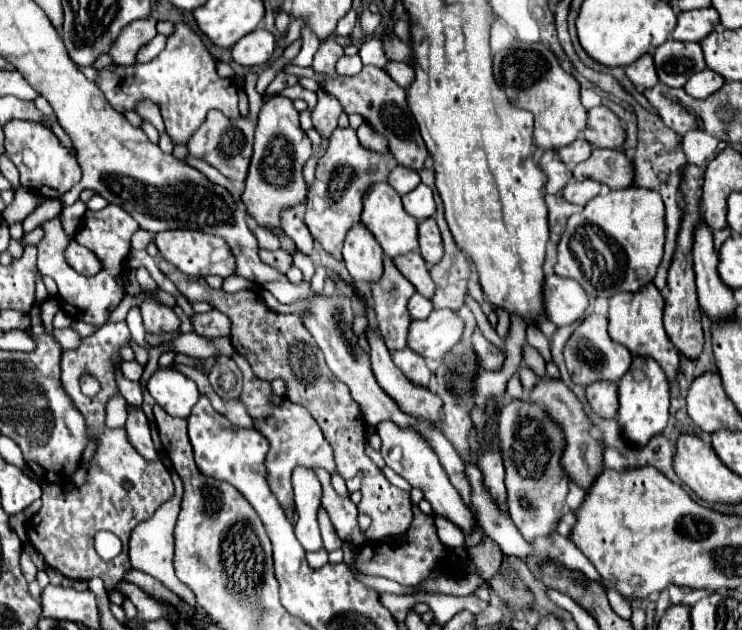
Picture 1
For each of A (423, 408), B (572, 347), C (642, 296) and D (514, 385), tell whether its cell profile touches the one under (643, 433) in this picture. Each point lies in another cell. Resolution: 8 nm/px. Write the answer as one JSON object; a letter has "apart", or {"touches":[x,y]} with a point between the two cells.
{"A":"apart","B":{"touches":[627,370]},"C":{"touches":[659,366]},"D":"apart"}

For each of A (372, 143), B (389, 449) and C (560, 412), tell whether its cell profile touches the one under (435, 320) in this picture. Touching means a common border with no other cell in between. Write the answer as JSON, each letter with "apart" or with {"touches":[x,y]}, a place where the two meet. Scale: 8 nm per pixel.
{"A":"apart","B":"apart","C":"apart"}

